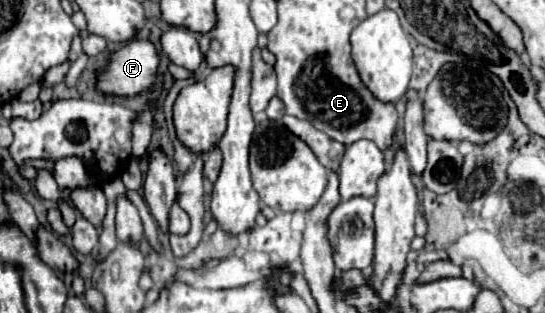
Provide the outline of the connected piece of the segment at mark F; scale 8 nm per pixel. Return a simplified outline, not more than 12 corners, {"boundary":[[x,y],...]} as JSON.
{"boundary":[[133,40],[111,56],[97,90],[135,96],[159,66],[151,42]]}

